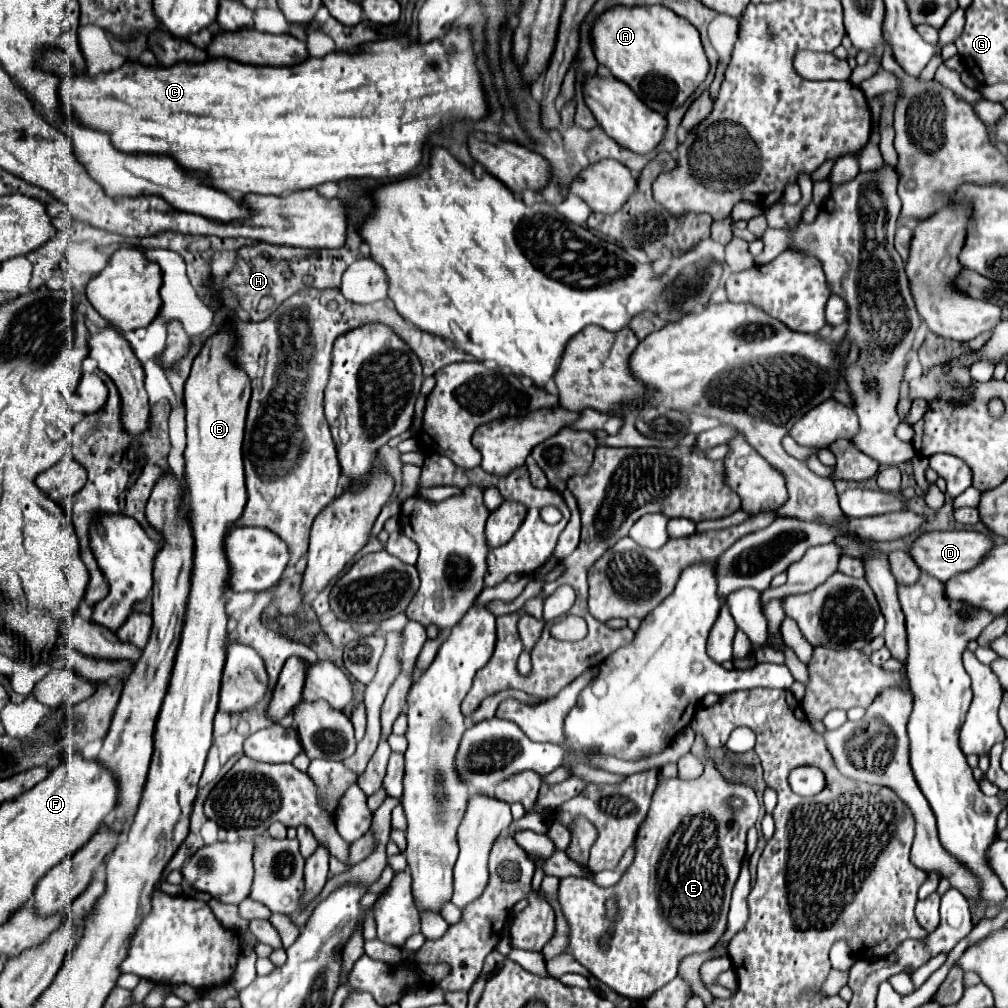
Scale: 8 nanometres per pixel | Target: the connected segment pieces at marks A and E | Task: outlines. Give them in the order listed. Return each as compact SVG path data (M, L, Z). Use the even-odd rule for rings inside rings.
M614 6L592 22L592 46L598 64L626 82L652 110L666 114L684 104L708 74L708 58L692 24L666 6Z
M697 735L692 751L704 764L704 776L690 782L680 778L662 778L658 782L652 798L652 812L648 812L638 830L636 858L618 884L612 888L600 888L582 878L568 876L560 880L558 900L566 920L570 922L570 946L566 952L584 964L594 978L630 1000L644 1000L668 984L676 976L678 964L684 956L710 950L722 938L728 926L732 888L746 855L748 828L752 828L758 820L760 802L748 784L744 784L744 788L736 788L736 784L726 782L714 763L706 758L704 749L704 739ZM730 796L744 798L746 808L740 812L728 810L724 802ZM610 894L614 896L618 910L614 920L606 916L606 900L610 900ZM606 932L612 932L612 936L602 944L600 938Z

